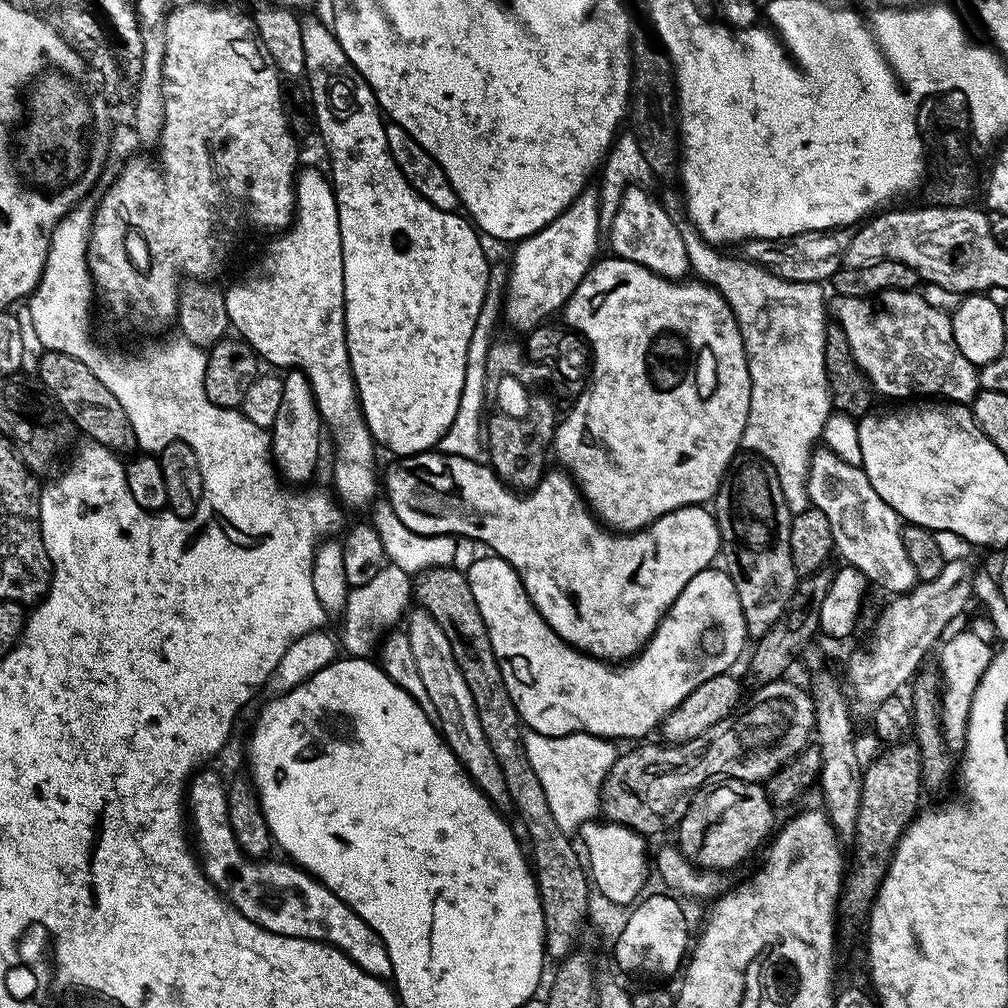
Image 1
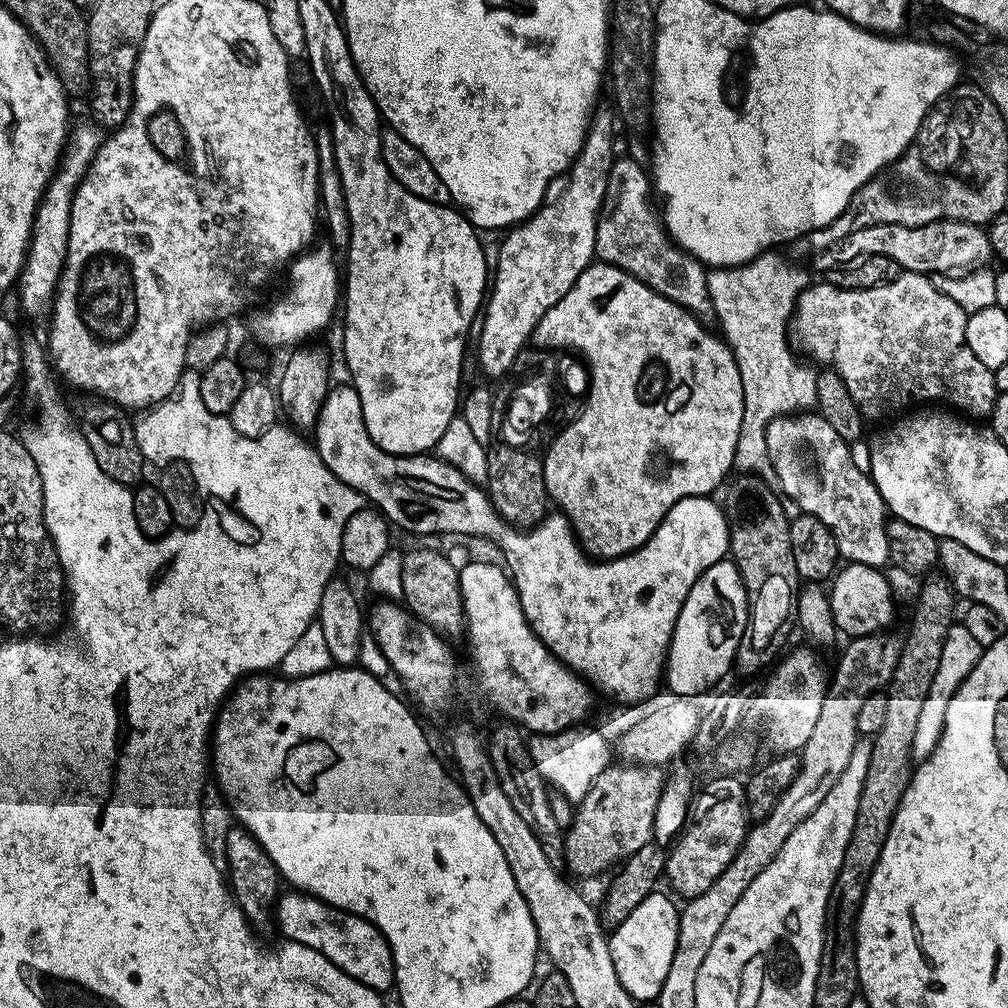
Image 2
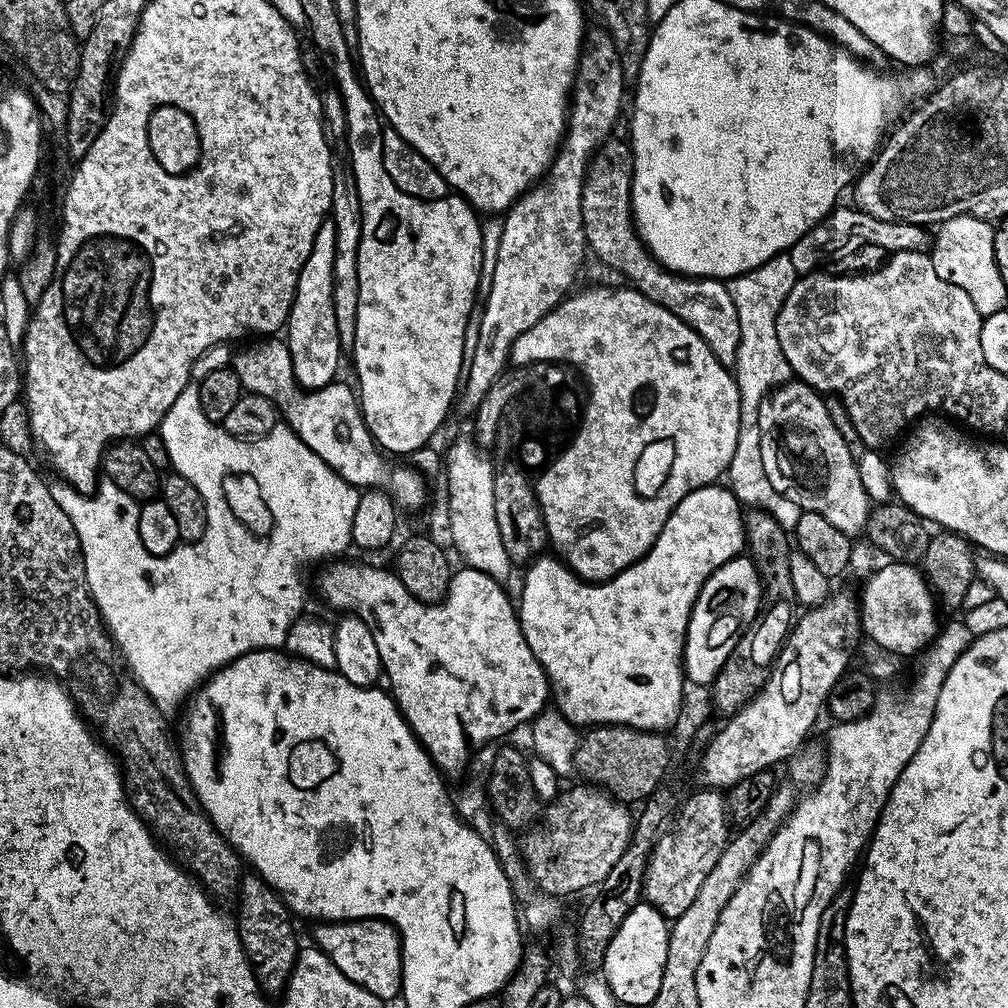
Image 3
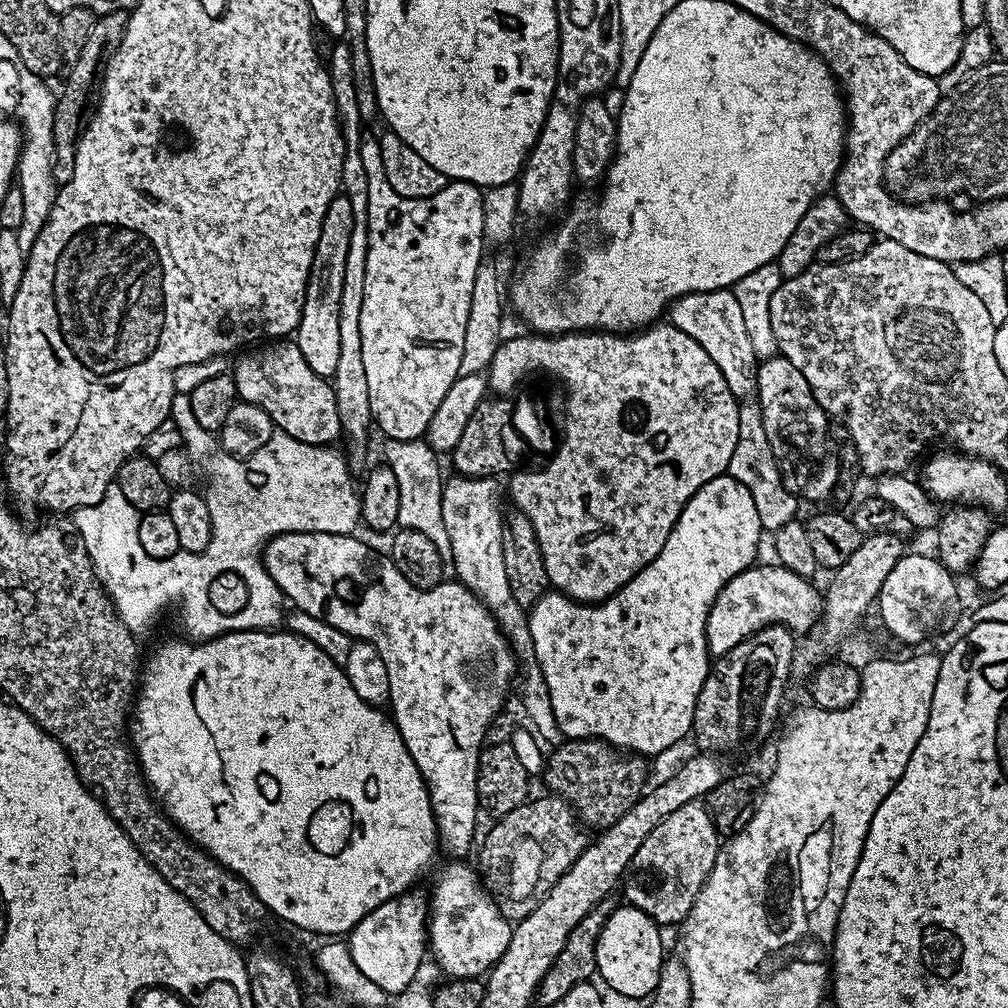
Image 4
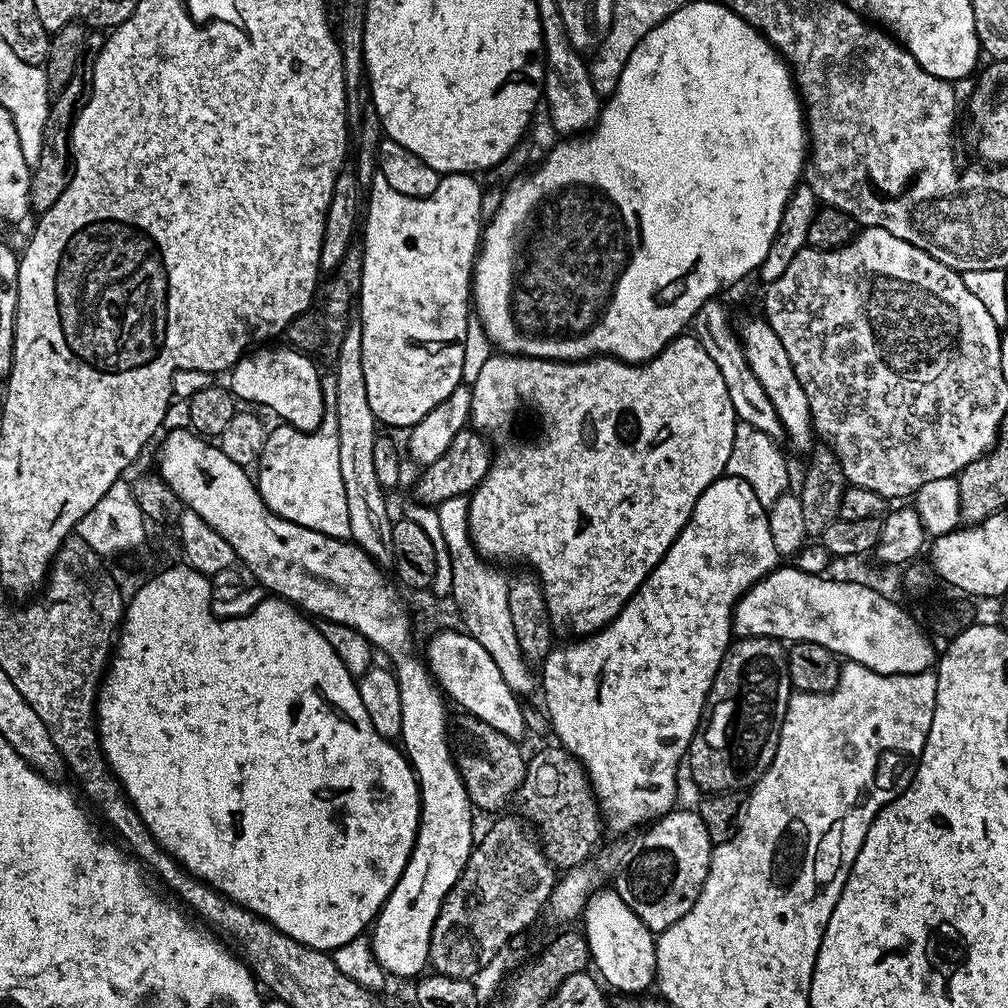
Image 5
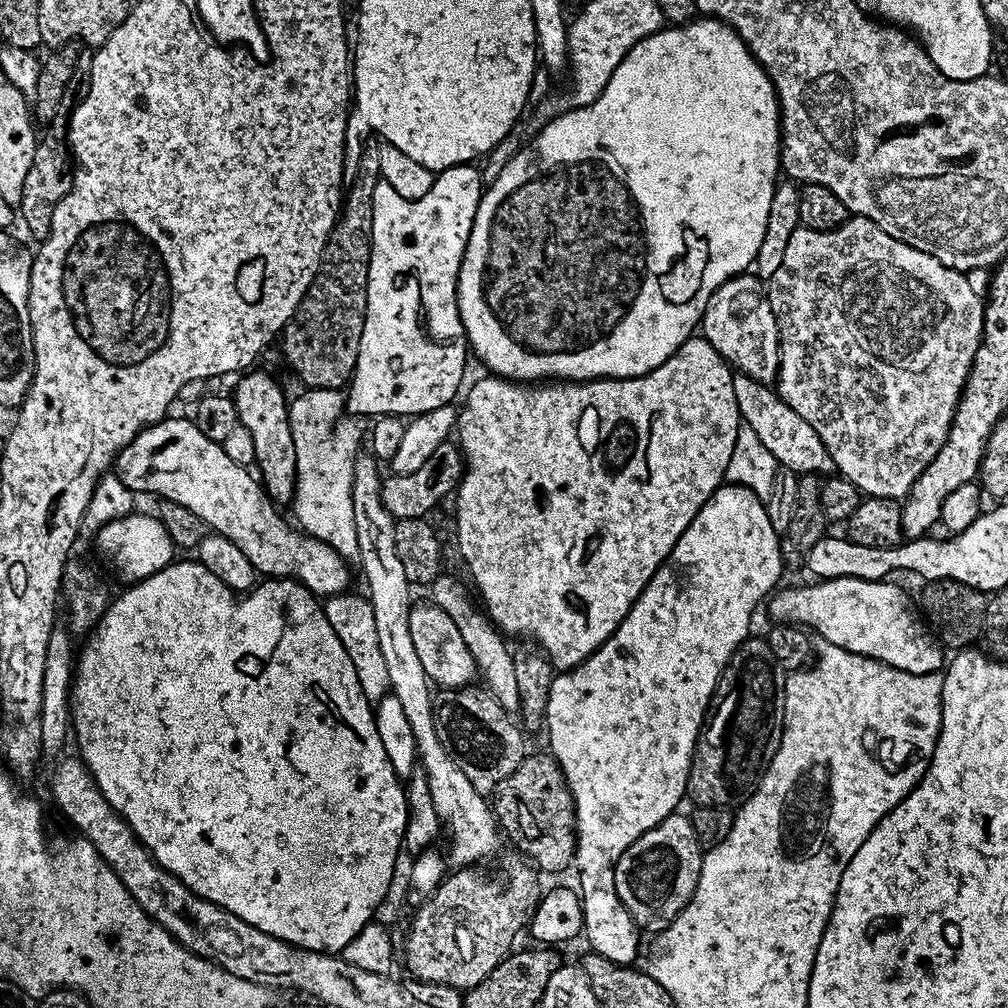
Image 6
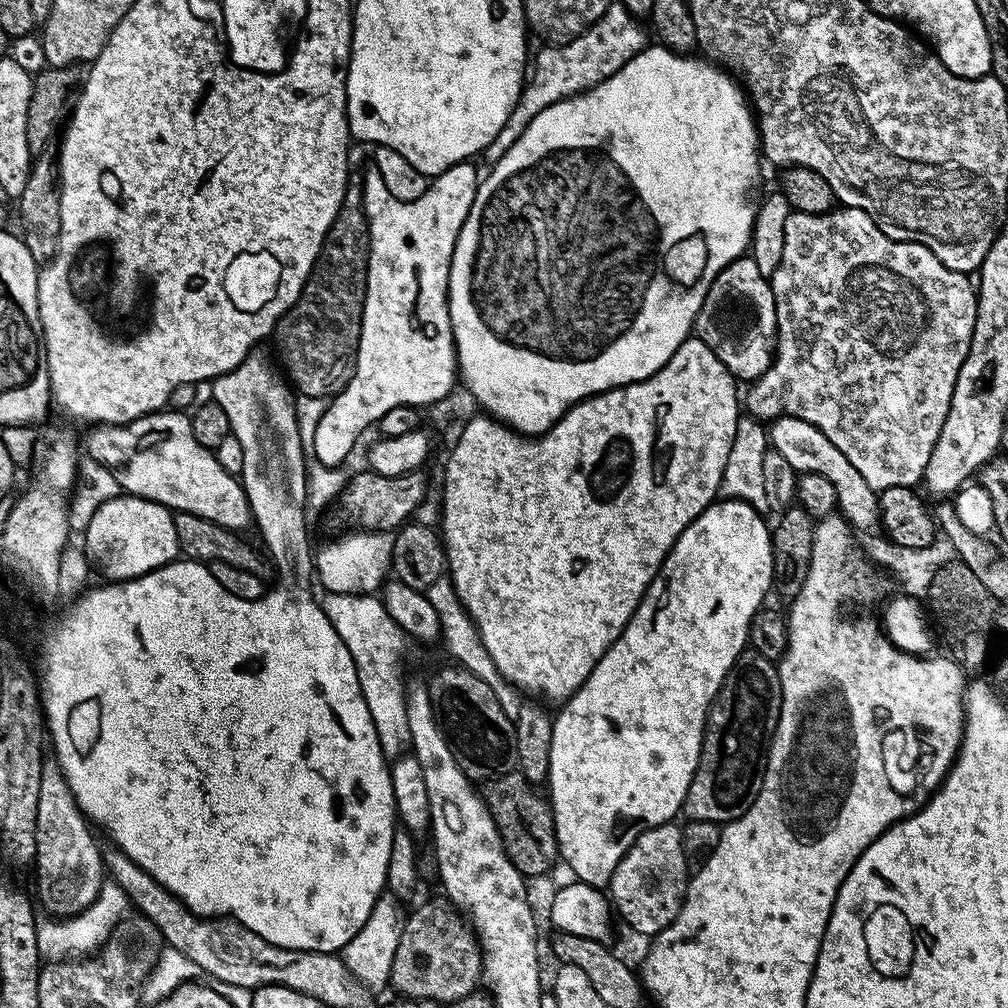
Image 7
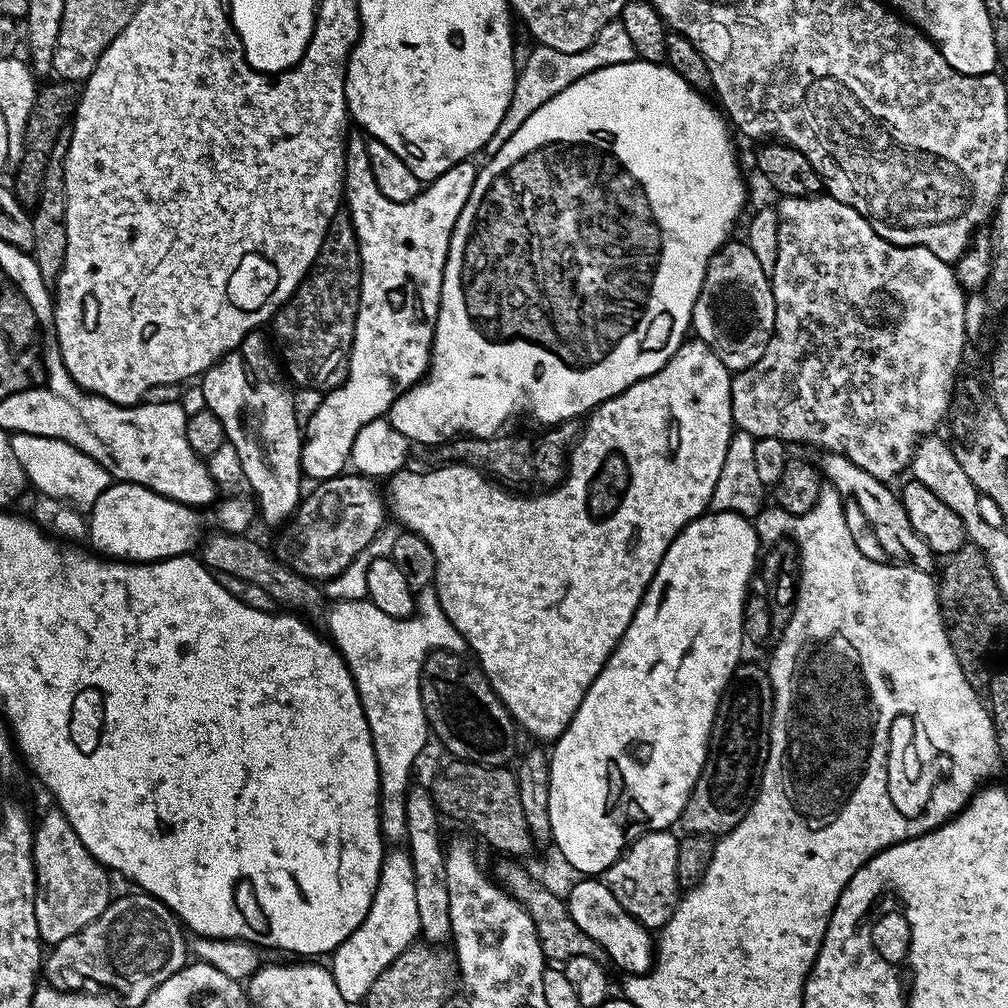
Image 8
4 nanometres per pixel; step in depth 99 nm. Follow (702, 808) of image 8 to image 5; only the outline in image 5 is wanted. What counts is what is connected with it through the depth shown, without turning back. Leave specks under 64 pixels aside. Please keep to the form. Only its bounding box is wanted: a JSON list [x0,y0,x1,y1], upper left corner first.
[686,636,793,793]

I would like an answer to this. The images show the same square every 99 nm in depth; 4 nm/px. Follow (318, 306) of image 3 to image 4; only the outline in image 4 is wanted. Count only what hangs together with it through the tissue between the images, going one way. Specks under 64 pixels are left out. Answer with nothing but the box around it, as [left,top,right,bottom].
[294,194,353,378]

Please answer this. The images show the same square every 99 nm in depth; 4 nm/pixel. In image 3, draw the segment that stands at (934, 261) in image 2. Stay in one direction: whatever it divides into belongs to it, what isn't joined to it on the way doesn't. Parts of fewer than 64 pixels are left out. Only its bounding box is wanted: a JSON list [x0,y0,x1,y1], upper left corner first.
[788,206,930,277]

